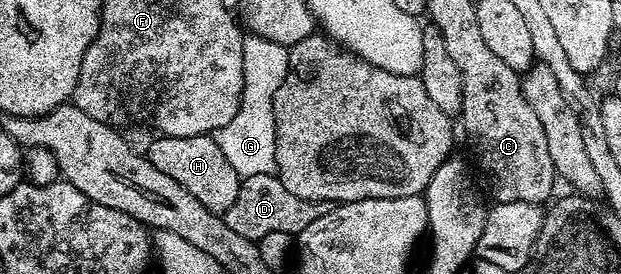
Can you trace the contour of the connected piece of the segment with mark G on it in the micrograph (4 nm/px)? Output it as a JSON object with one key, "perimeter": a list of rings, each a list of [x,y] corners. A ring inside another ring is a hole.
{"perimeter":[[[249,34],[244,41],[244,88],[234,121],[215,136],[216,143],[226,153],[226,161],[234,165],[241,177],[276,174],[276,118],[274,93],[288,72],[288,48],[274,41]]]}

